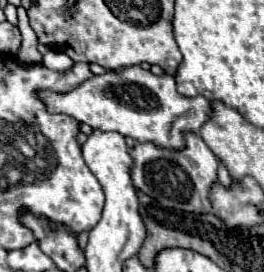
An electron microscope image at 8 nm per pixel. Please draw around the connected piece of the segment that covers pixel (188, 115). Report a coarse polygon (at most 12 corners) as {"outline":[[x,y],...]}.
{"outline":[[140,66],[68,92],[38,90],[52,114],[136,142],[180,148],[210,112],[170,74]]}

